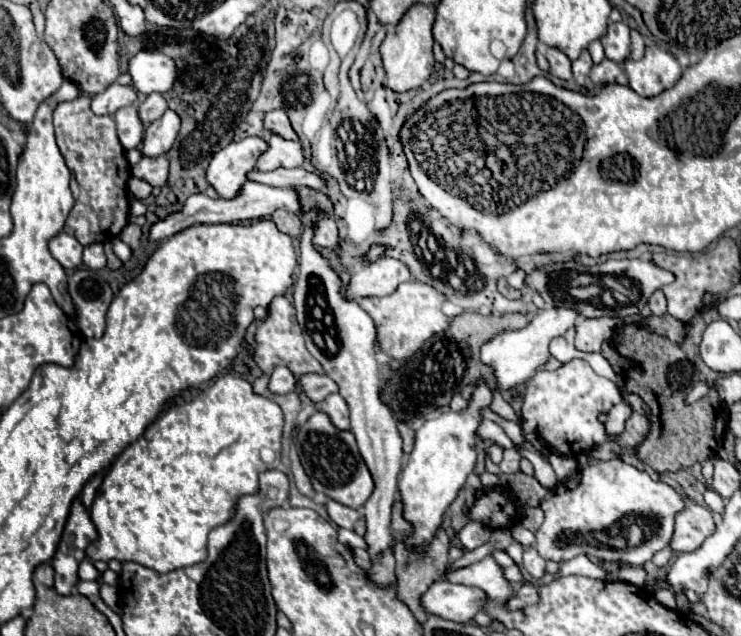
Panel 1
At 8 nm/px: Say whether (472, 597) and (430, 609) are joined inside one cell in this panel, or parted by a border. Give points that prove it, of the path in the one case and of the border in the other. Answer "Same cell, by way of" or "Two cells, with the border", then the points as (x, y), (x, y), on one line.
Same cell, by way of (471, 597)

